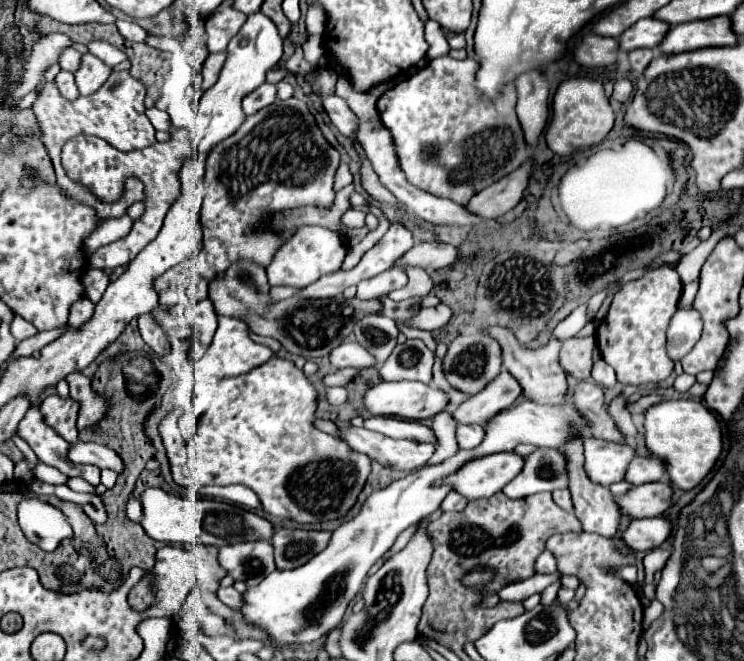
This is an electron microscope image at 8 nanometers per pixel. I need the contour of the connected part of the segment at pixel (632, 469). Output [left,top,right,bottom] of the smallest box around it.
[625,457,665,485]

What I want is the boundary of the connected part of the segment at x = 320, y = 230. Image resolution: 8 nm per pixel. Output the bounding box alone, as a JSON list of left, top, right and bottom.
[267,225,349,285]

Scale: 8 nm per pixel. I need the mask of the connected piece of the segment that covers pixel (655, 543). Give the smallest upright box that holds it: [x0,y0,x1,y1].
[621,517,671,551]

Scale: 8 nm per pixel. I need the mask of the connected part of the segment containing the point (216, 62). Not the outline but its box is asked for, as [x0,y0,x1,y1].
[201,57,221,91]

